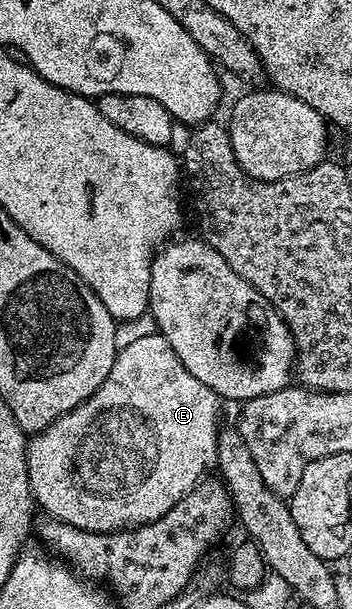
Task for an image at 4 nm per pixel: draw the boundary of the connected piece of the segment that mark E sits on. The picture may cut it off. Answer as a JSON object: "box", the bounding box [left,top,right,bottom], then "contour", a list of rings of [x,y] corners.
{"box":[26,332,220,534],"contour":[[[151,332],[142,334],[139,338],[134,338],[130,343],[123,345],[118,351],[116,360],[112,364],[112,372],[96,388],[96,392],[86,402],[80,403],[72,412],[60,416],[48,428],[44,428],[38,434],[33,435],[26,444],[26,468],[28,470],[28,480],[30,481],[30,491],[35,503],[39,507],[46,509],[45,513],[51,518],[59,518],[61,522],[72,524],[76,528],[91,530],[94,534],[111,534],[114,530],[125,530],[132,526],[147,526],[149,522],[160,520],[172,504],[176,504],[185,496],[193,486],[203,481],[207,473],[206,466],[213,467],[217,460],[217,432],[220,425],[218,419],[218,405],[220,399],[212,388],[200,384],[184,364],[180,364],[180,356],[172,352],[172,344],[163,334]]]}

